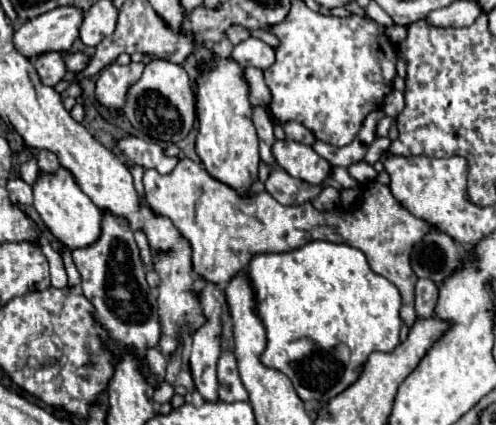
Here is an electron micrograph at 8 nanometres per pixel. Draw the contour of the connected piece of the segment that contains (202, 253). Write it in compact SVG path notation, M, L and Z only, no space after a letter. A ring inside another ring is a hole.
M184 158L174 172L162 176L156 170L144 172L146 204L162 216L168 216L180 234L192 244L192 268L214 284L228 284L242 272L250 258L260 252L290 252L312 240L328 240L348 244L364 252L370 268L388 278L402 294L400 318L412 328L416 322L414 312L414 284L416 274L410 266L412 246L434 230L426 220L410 214L380 182L370 182L362 192L362 206L356 210L330 210L318 212L310 202L300 206L282 206L268 192L242 196L228 184L212 178L204 166Z

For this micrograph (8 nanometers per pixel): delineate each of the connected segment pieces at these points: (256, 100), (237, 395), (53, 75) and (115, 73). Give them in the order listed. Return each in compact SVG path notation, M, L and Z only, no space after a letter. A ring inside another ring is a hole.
M248 66L248 68L244 70L244 76L246 76L248 84L250 84L250 104L264 108L266 114L270 116L272 124L280 124L280 122L272 116L272 112L270 112L270 90L266 88L262 70L258 70L258 68L254 68L254 66Z
M224 350L218 360L218 396L222 402L236 402L236 400L248 400L248 392L240 380L236 358L232 350Z
M62 52L42 54L32 64L34 64L34 68L36 68L42 84L46 84L46 86L56 86L64 78L64 74L66 74Z
M112 62L110 66L106 66L98 80L96 80L96 100L110 112L118 114L122 112L124 104L126 104L126 92L130 90L130 84L136 84L140 80L144 72L144 64L128 64L128 66L120 66L116 62Z

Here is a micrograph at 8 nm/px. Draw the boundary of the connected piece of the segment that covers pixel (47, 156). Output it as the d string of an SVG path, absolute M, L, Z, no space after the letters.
M40 150L38 152L38 170L40 172L56 172L60 168L58 164L58 158L50 152L50 150Z

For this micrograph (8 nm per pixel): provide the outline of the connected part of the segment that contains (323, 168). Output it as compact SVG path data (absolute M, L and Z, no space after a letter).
M276 140L272 154L278 166L282 166L290 176L306 180L310 184L324 184L324 180L332 174L332 166L328 164L328 160L318 156L312 146L292 140Z

